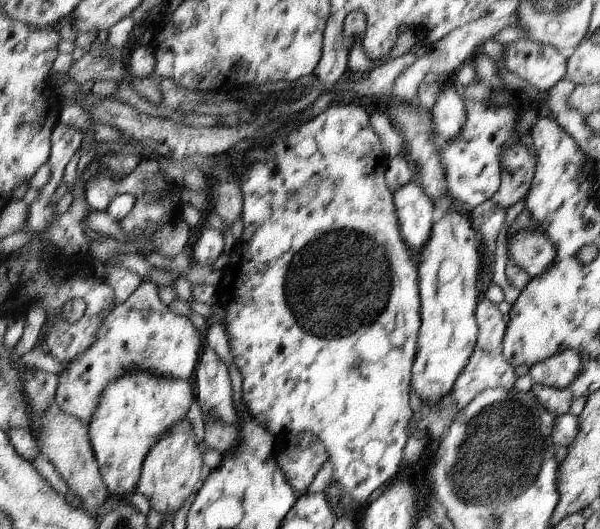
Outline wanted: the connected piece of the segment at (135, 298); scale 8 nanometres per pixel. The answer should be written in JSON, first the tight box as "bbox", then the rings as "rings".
{"bbox":[55,281,203,426],"rings":[[[142,281],[123,304],[106,317],[93,347],[77,360],[63,363],[65,369],[59,374],[60,386],[55,405],[57,409],[81,418],[89,426],[99,411],[102,395],[108,386],[126,374],[146,372],[164,378],[191,379],[201,345],[203,341],[194,323],[161,302],[154,283]]]}

